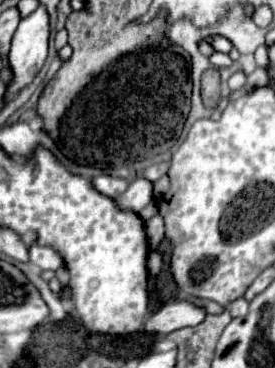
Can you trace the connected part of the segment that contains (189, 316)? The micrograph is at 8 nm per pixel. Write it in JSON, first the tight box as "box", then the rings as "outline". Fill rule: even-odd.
{"box":[145,299,207,335],"outline":[[[181,299],[167,303],[161,307],[147,323],[145,331],[155,333],[155,335],[167,335],[171,331],[183,329],[183,327],[195,327],[207,317],[205,307],[195,305],[191,299]]]}

